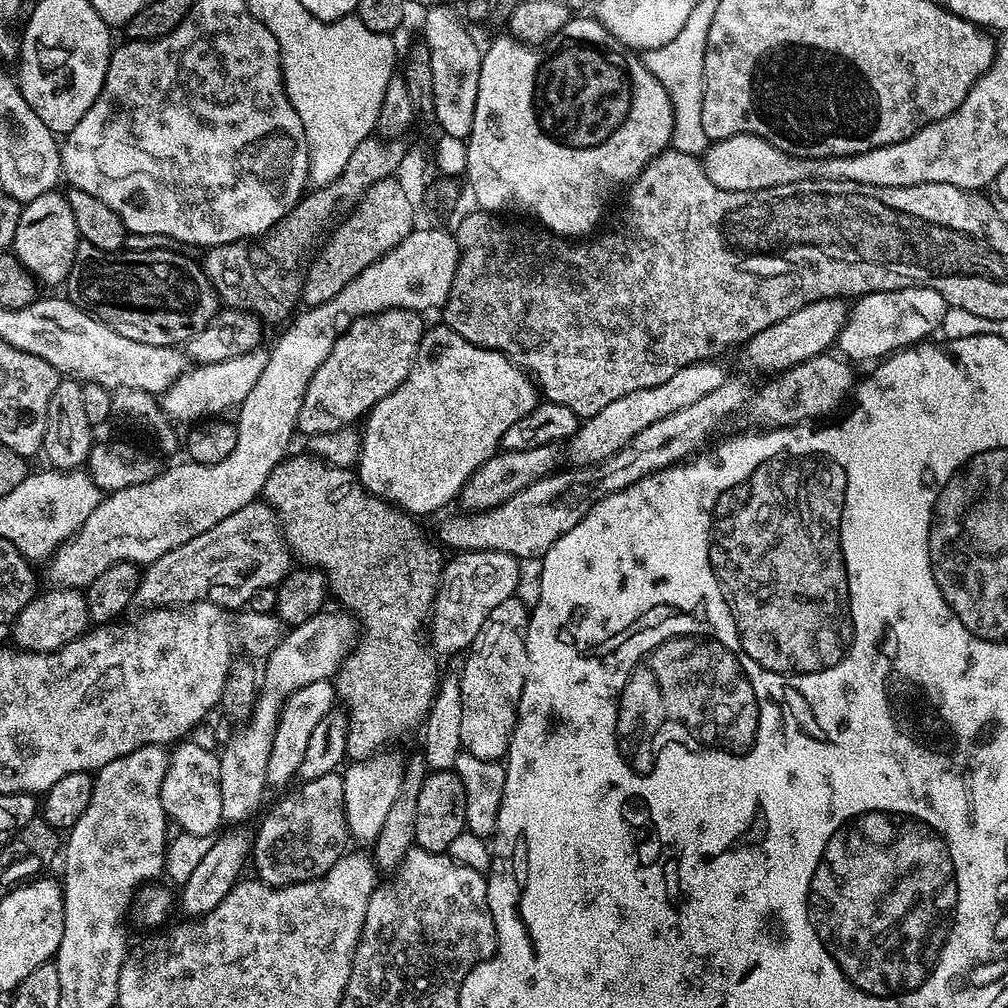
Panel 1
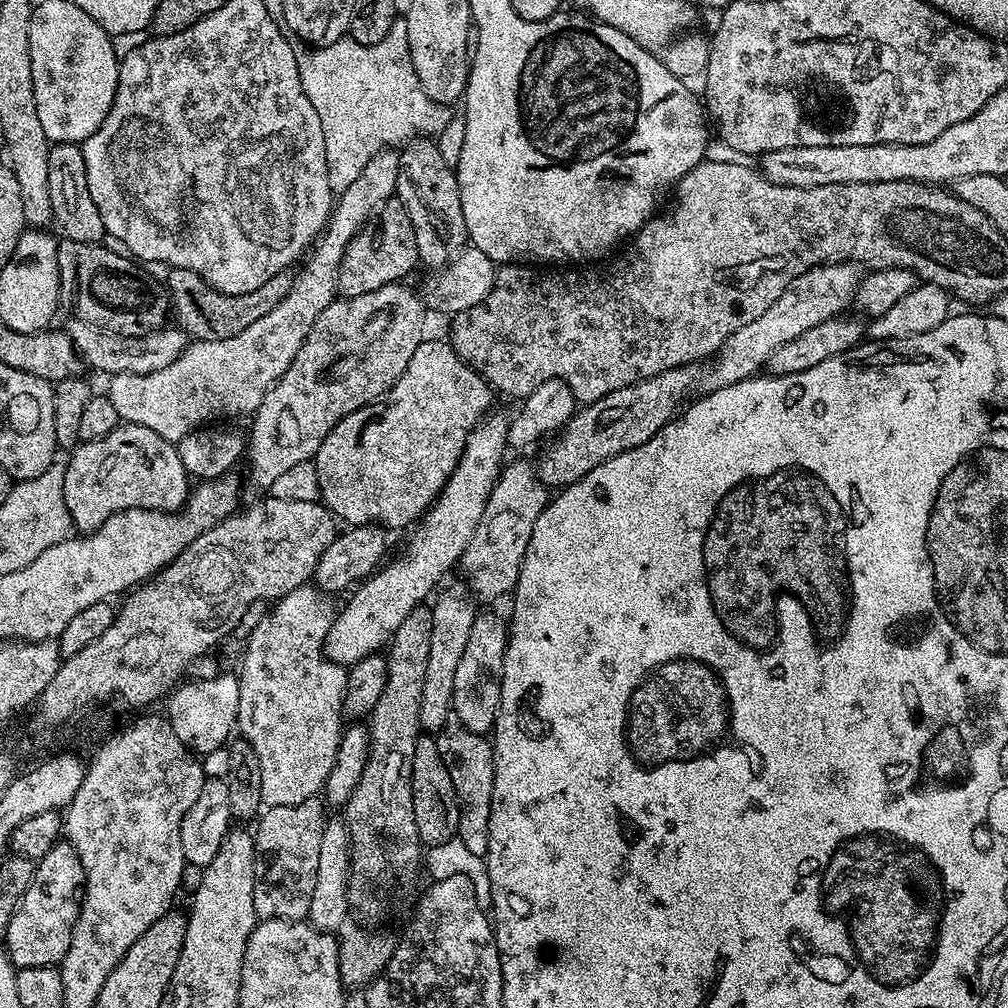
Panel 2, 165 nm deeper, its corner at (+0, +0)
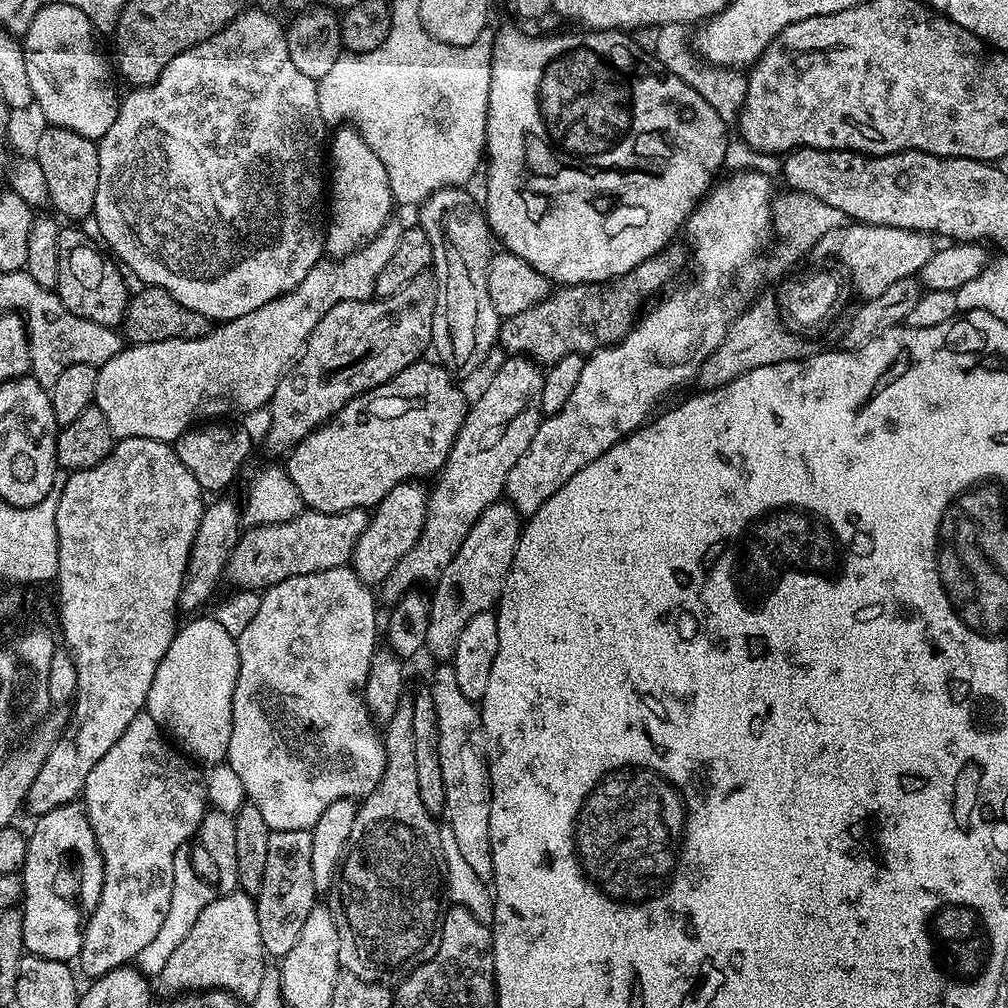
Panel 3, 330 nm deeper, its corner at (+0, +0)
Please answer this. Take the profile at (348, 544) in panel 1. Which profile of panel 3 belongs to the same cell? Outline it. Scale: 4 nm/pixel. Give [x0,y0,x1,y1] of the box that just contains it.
[330,699,446,986]

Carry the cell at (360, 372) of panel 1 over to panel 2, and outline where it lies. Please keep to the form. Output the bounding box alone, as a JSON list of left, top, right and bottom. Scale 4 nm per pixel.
[246,282,426,494]

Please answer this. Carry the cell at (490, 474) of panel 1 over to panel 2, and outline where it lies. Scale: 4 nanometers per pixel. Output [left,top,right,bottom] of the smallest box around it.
[536,364,696,490]

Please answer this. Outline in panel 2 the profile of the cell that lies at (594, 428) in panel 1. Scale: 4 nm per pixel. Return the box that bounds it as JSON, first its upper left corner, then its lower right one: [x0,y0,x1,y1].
[703,262,861,390]

